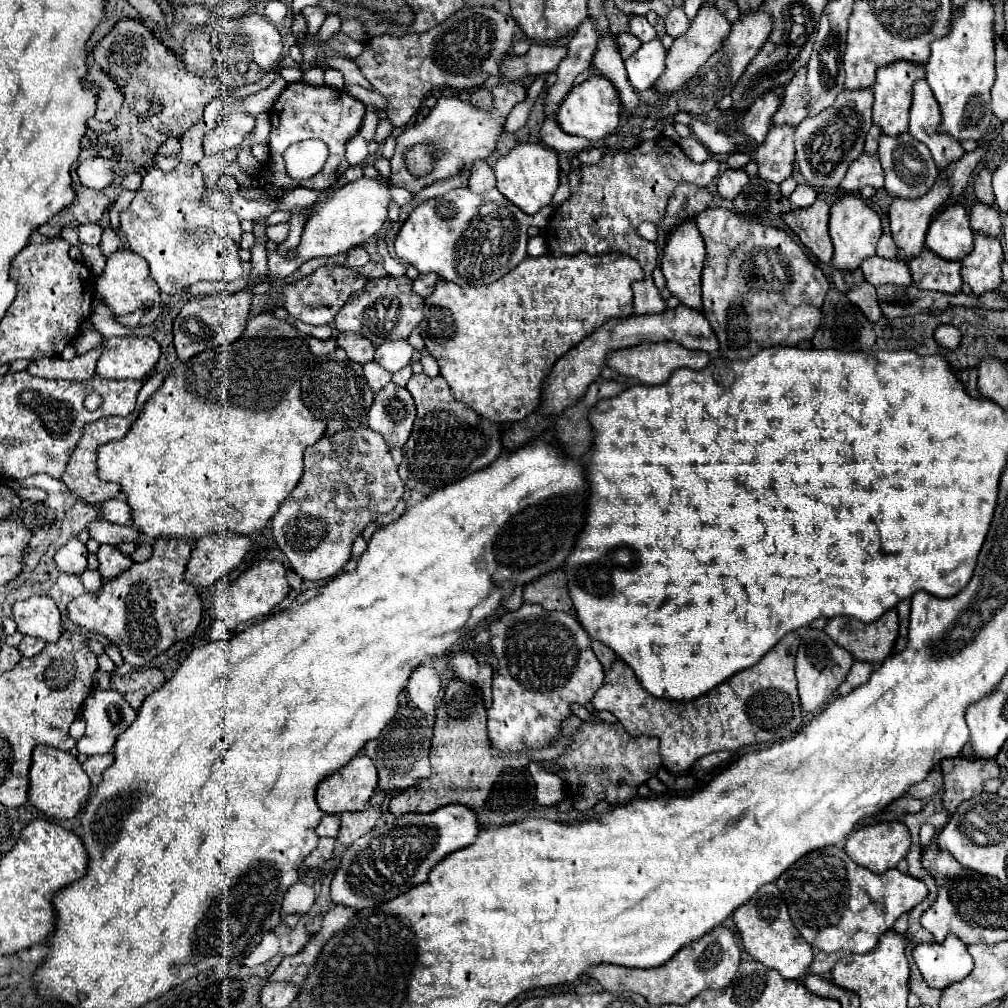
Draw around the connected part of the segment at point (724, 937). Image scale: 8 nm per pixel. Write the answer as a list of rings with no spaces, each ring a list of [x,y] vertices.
[[[720,925],[708,931],[704,939],[698,939],[696,943],[684,947],[680,955],[674,955],[664,967],[652,967],[652,969],[628,969],[628,967],[616,967],[616,965],[596,965],[590,969],[590,977],[596,979],[604,991],[632,991],[642,995],[650,1005],[664,1005],[664,1003],[676,1003],[686,1005],[692,1001],[700,991],[704,989],[724,989],[740,965],[740,947],[736,935]]]

